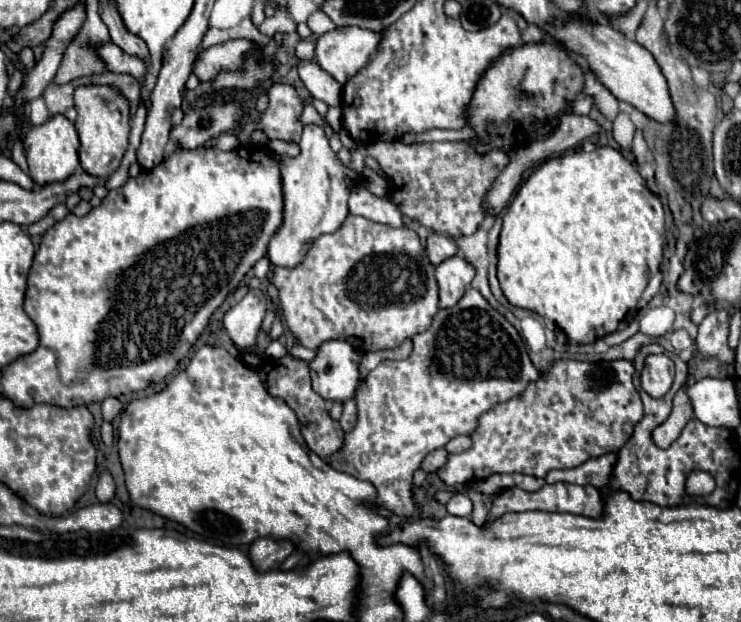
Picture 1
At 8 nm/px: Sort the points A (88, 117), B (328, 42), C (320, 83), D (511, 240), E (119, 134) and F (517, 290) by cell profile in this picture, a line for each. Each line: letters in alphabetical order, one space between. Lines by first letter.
A E
B
C
D F

